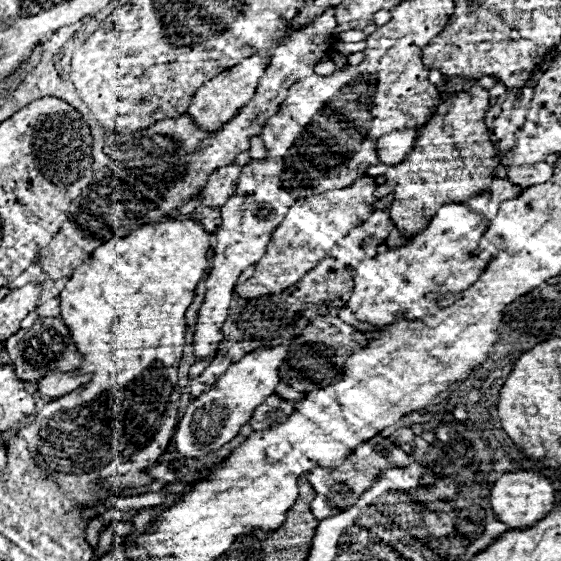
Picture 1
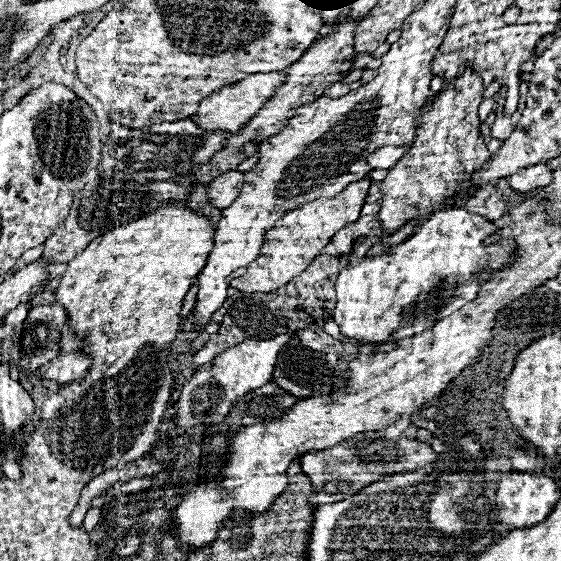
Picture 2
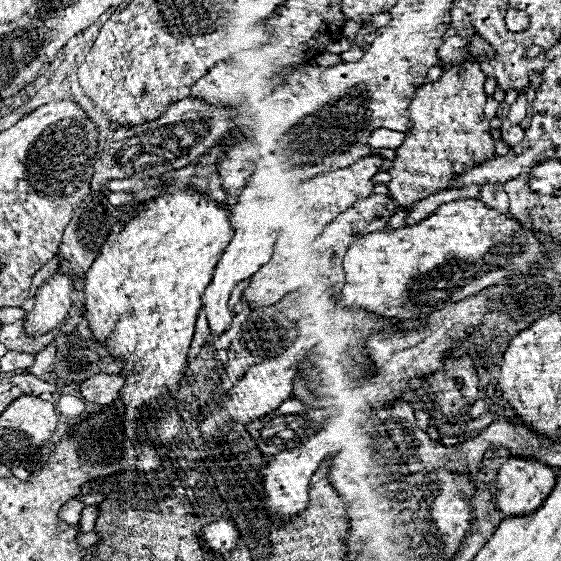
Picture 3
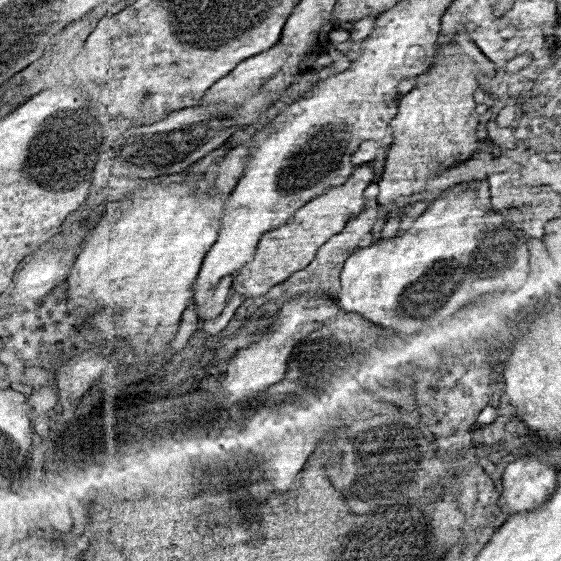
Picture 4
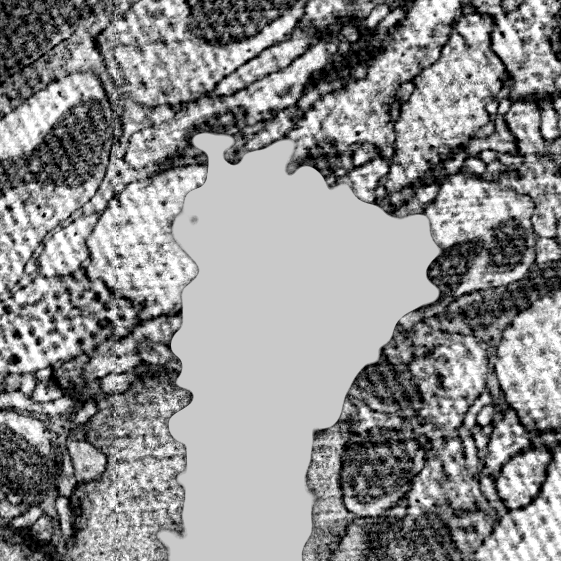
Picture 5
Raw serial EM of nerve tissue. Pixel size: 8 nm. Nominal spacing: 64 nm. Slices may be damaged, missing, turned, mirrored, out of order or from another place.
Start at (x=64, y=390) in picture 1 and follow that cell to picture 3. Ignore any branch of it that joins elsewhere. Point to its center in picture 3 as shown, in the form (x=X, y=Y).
(x=102, y=389)

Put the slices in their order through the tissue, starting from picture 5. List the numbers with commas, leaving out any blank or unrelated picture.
5, 4, 3, 2, 1

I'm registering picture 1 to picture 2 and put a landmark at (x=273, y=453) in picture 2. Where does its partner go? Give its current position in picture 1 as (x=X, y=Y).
(x=282, y=462)

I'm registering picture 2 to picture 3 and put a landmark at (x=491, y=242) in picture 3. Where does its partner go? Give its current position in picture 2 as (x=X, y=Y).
(x=482, y=248)

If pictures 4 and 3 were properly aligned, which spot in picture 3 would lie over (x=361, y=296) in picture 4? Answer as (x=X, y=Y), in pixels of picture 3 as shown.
(x=365, y=285)

